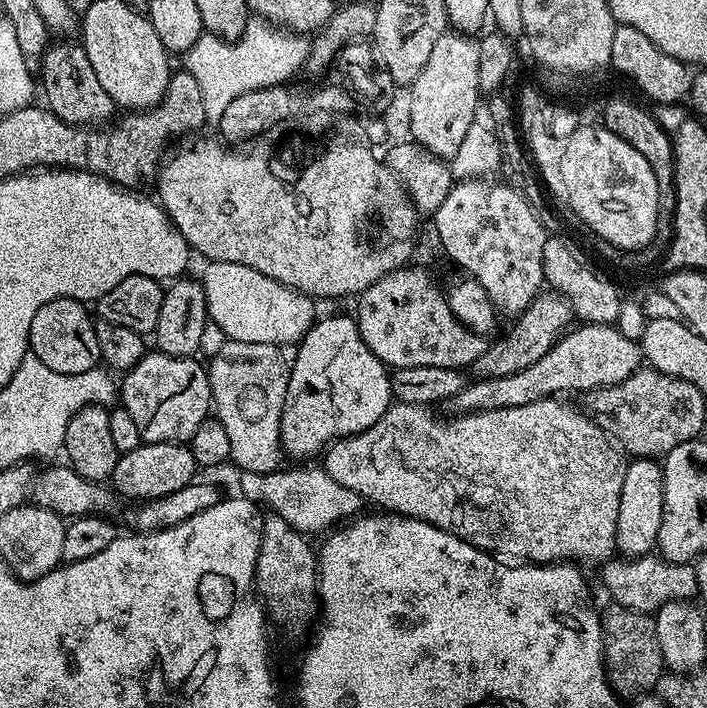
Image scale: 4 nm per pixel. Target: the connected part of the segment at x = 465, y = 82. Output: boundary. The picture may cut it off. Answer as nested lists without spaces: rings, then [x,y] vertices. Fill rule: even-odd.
[[[455,30],[445,32],[434,46],[422,74],[414,78],[408,96],[408,120],[412,123],[411,139],[438,158],[458,154],[458,146],[466,142],[466,130],[477,123],[476,107],[482,93],[478,86],[479,43],[471,35]]]

